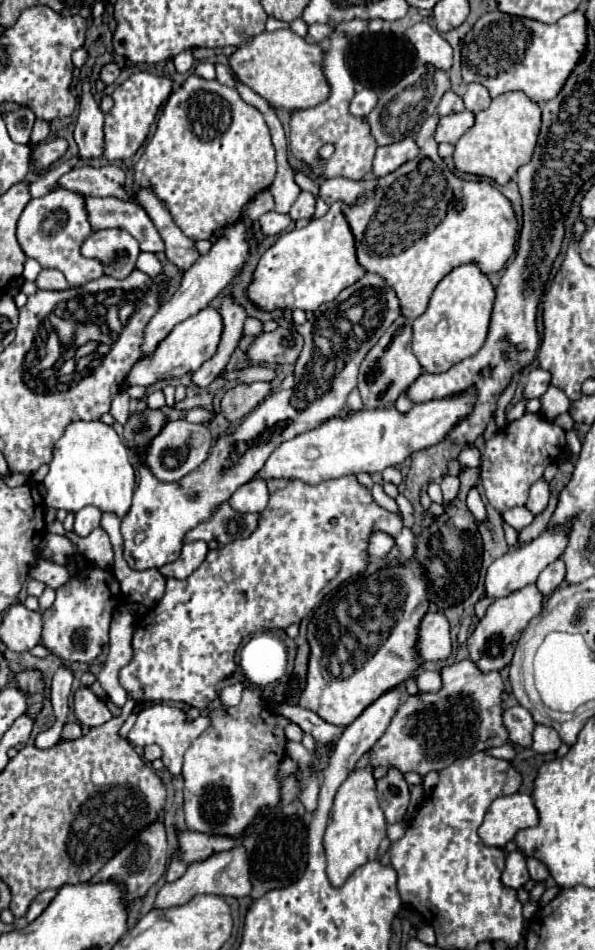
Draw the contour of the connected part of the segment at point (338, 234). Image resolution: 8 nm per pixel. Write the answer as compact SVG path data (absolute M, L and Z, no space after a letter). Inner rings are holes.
M333 203L323 217L313 219L307 227L283 233L261 255L261 259L253 271L253 281L247 285L247 297L257 309L269 311L269 313L285 311L285 309L287 311L295 311L295 309L315 311L319 305L333 301L345 287L353 285L363 275L365 275L365 271L363 271L363 267L359 267L359 263L355 259L355 241L353 241L351 229L347 227L347 221L343 219L341 203Z

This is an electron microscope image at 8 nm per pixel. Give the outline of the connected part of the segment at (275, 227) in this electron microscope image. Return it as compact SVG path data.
M269 211L269 213L259 217L259 223L261 223L265 235L277 235L277 233L285 231L293 221L287 213L283 215L283 213L277 213L277 211Z

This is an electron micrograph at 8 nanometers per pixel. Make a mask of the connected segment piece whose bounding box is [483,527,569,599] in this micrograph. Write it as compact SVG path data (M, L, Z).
M553 527L547 529L545 533L541 533L537 539L521 545L519 549L511 549L509 553L505 553L503 557L499 557L497 561L493 561L487 569L487 577L485 577L485 597L491 599L499 599L499 597L507 597L531 583L535 583L537 575L555 559L559 559L559 555L563 553L563 547L567 545L567 529L569 527Z

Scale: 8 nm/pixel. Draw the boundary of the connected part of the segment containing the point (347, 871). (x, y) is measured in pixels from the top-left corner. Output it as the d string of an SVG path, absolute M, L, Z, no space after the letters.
M365 767L353 771L337 789L331 819L323 835L323 847L327 855L327 877L333 887L341 887L357 867L375 861L379 843L385 839L385 825L387 821L375 795L375 779L371 775L371 769Z

